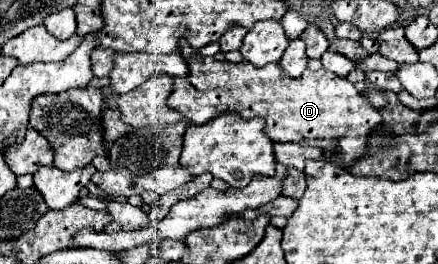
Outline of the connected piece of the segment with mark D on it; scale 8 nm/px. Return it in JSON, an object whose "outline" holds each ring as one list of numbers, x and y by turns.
{"outline":[[183,40,181,56,189,64,189,76,175,78,175,88,167,104,191,124,205,124,227,112,237,112,245,120,259,116,267,120,265,132,273,142,317,146,329,162,335,162,333,154,339,148,339,166,343,168,353,166,365,156,367,138,383,124,379,110,347,78,337,78,337,74,329,74,323,68,317,72,305,70,299,78,287,78,279,64,257,68,249,62,219,62,201,56]]}

